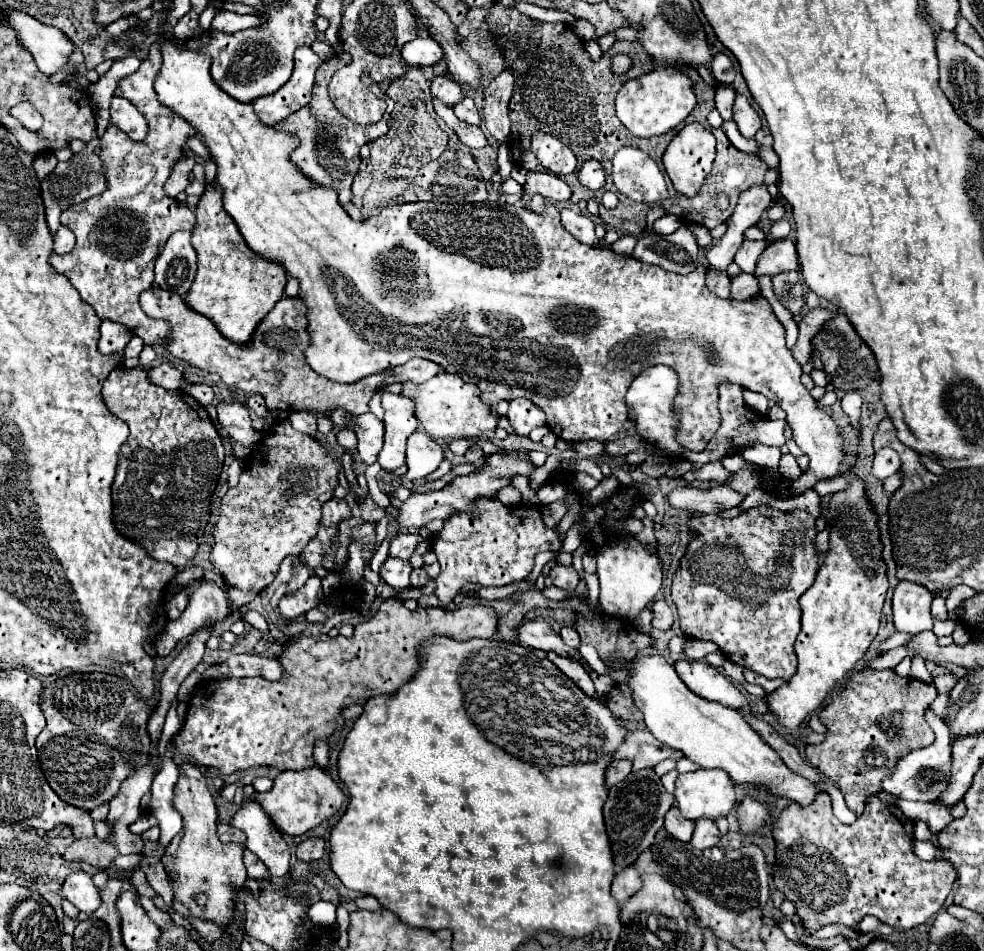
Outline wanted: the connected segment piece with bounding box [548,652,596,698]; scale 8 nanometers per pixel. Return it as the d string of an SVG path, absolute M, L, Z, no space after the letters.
M548 652L548 660L550 662L554 662L568 678L572 678L588 696L592 696L592 698L596 698L596 690L594 690L594 682L592 682L592 678L590 678L590 674L584 670L584 666L580 664L580 662L576 662L576 660L570 660L570 658L562 658L562 656L558 656L558 654L554 654L554 652Z

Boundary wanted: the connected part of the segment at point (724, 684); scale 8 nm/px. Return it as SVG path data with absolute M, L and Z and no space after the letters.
M678 660L674 662L674 670L692 692L706 700L720 702L730 708L742 708L748 704L740 690L722 672L718 672L714 666L706 662Z

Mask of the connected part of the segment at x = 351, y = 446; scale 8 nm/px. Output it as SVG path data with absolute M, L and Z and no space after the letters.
M340 430L338 436L336 436L338 444L344 448L344 450L350 450L350 452L356 452L356 436L354 432L350 430Z

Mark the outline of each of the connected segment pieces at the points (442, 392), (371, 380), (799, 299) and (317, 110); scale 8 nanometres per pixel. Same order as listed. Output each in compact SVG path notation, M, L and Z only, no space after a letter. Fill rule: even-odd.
M438 372L432 380L424 384L402 382L402 394L416 404L416 418L420 426L436 440L454 440L454 438L494 438L498 414L492 414L488 406L480 400L480 392L474 384L464 382L458 374Z
M150 288L140 296L140 306L150 318L162 318L172 324L168 350L180 360L190 362L192 366L218 374L222 382L230 388L238 388L246 394L260 394L266 400L266 408L276 412L294 412L294 410L316 410L318 412L318 430L320 434L330 432L330 420L326 420L326 412L332 408L348 408L352 414L366 414L368 402L376 394L376 386L380 386L386 378L386 372L378 372L366 376L354 384L338 384L320 374L316 374L306 362L306 348L310 346L308 332L308 306L302 298L284 296L256 326L248 344L234 344L224 338L216 324L204 314L192 310L186 300L164 288Z
M796 270L782 272L782 274L776 274L772 282L774 282L774 292L782 300L782 304L786 304L792 314L800 314L804 304L804 288L802 288L800 274Z
M340 52L336 54L334 58L322 62L322 66L316 70L316 82L314 82L314 88L312 88L312 98L310 102L296 110L292 116L286 116L284 120L276 122L276 130L280 132L288 132L292 136L296 136L300 142L296 146L296 150L290 154L290 160L308 176L308 180L312 180L314 184L318 186L324 186L324 188L334 188L336 194L338 194L338 200L342 206L350 204L352 202L352 180L358 172L358 166L360 166L360 148L370 142L370 140L376 140L378 136L386 134L388 132L388 124L386 124L386 116L376 122L376 124L356 124L348 118L344 118L334 106L332 106L332 100L328 98L328 82L332 78L332 74L342 68L346 62L342 60L342 54L344 58L348 56L346 52ZM312 116L324 116L324 120L312 120Z

